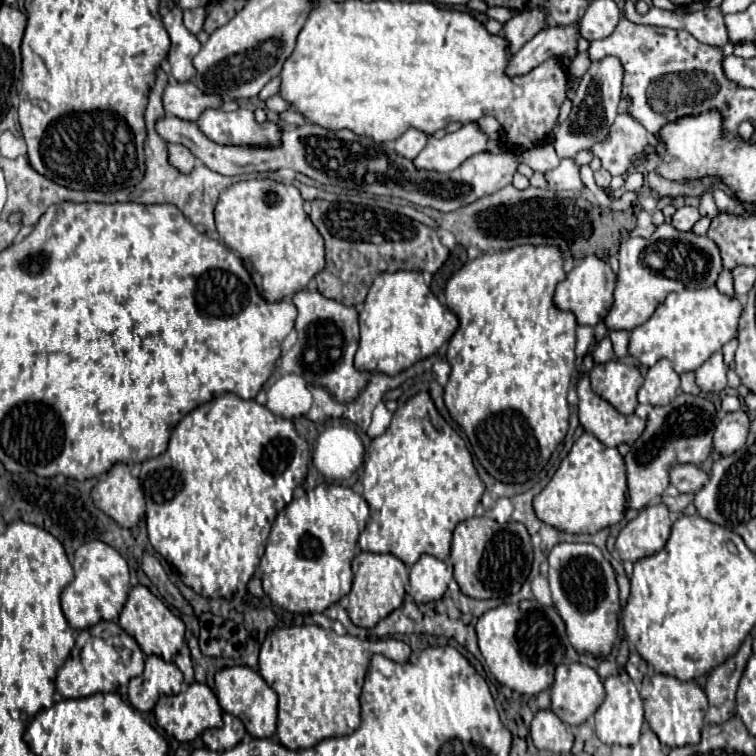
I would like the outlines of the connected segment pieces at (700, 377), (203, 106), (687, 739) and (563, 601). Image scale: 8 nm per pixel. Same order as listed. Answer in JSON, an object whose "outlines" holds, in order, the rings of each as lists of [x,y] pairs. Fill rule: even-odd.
{"outlines":[[[[722,352],[712,354],[698,370],[696,370],[696,384],[702,392],[718,394],[726,388],[726,364],[722,360]]],[[[170,80],[170,84],[164,90],[166,114],[176,116],[180,120],[196,122],[204,110],[220,108],[220,106],[222,106],[222,96],[206,94],[192,82]]],[[[654,674],[652,678],[644,678],[640,696],[644,700],[644,718],[650,730],[660,738],[662,746],[678,748],[700,742],[700,730],[704,724],[704,714],[708,710],[708,700],[698,684],[682,682],[664,674]]],[[[558,544],[558,546],[554,546],[552,552],[548,554],[548,582],[550,582],[552,600],[556,604],[556,610],[566,624],[568,640],[576,648],[576,652],[580,652],[580,654],[590,652],[594,656],[606,658],[620,638],[618,636],[620,602],[618,602],[616,572],[610,566],[610,562],[602,556],[600,548],[596,548],[592,544]]]]}

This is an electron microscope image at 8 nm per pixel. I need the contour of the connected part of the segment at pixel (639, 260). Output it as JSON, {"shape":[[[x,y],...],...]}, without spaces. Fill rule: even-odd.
{"shape":[[[662,224],[656,228],[656,232],[650,238],[630,238],[620,244],[620,270],[616,276],[616,290],[614,290],[614,304],[606,316],[606,326],[610,330],[632,330],[640,324],[644,324],[656,308],[666,300],[670,292],[680,290],[698,290],[714,286],[718,280],[718,274],[724,270],[720,250],[714,240],[708,236],[698,236],[694,232],[680,232],[672,224]]]}

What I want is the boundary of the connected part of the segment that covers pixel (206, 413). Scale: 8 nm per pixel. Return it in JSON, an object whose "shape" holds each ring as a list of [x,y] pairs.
{"shape":[[[236,394],[216,396],[178,422],[164,454],[142,464],[140,482],[146,498],[150,544],[162,558],[176,566],[182,582],[196,594],[226,600],[237,592],[244,594],[264,554],[272,522],[293,500],[294,488],[305,480],[310,460],[308,442],[296,434],[290,420],[276,418],[266,406],[242,400]]]}

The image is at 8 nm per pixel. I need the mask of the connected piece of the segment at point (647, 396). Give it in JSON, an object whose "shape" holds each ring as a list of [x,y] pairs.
{"shape":[[[662,358],[652,368],[648,368],[644,384],[638,390],[638,402],[652,406],[666,406],[668,402],[672,402],[672,398],[676,398],[678,388],[680,388],[680,376],[674,372],[672,362],[668,358]]]}

